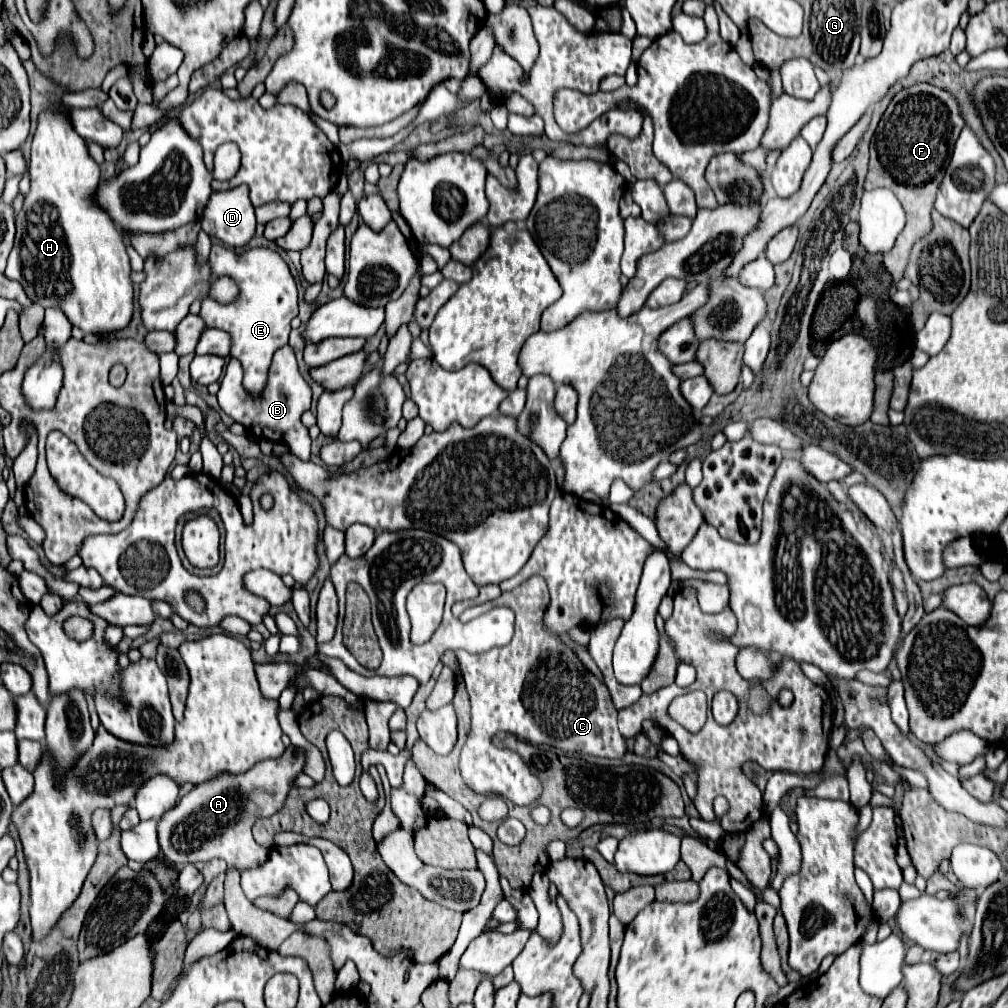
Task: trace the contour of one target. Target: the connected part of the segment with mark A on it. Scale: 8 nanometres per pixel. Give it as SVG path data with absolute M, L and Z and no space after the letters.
M287 747L279 759L257 763L253 769L241 775L219 775L203 785L197 785L179 803L161 815L157 823L157 837L163 857L175 867L209 861L221 857L227 861L227 871L255 869L269 857L269 847L253 841L251 827L257 817L269 817L283 807L283 801L291 789L291 781L303 769L305 755L297 747Z

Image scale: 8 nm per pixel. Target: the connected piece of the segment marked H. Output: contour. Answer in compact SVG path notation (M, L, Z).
M63 105L49 107L41 113L31 147L29 167L31 189L25 195L23 209L17 213L15 247L7 259L5 277L21 283L27 297L43 307L59 307L73 325L87 333L109 333L127 327L133 315L133 283L131 265L125 251L123 235L111 221L107 211L93 197L101 181L99 165L89 157L83 137L73 133L73 127Z

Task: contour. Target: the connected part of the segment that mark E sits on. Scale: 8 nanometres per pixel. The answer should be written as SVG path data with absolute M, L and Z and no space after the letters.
M213 245L209 263L215 277L221 277L221 275L233 277L241 293L239 293L239 299L229 305L221 305L213 299L205 299L201 303L199 317L205 321L205 325L217 327L231 335L229 357L235 357L241 361L245 371L245 379L243 379L245 389L249 393L259 395L267 383L271 357L279 347L287 343L289 331L291 331L289 323L293 317L297 317L295 279L287 263L281 259L281 255L265 247L249 249L249 251L233 251L223 245Z

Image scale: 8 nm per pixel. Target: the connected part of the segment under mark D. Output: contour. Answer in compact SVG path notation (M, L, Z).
M247 185L213 193L201 217L203 231L229 247L245 247L255 235L255 225L257 221Z

